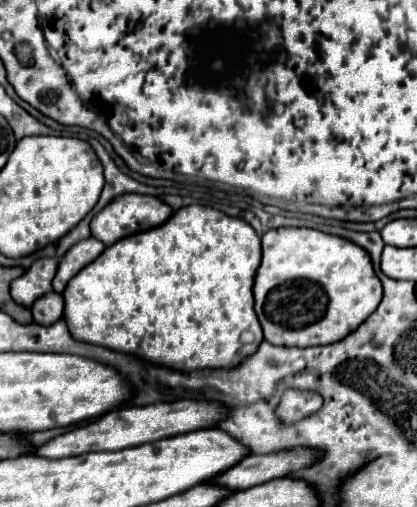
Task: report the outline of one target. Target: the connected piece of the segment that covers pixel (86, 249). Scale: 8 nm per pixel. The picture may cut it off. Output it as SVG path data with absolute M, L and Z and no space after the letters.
M86 238L78 244L74 244L64 258L58 264L58 272L54 276L54 292L62 294L70 278L74 278L84 266L88 266L92 260L96 260L104 252L104 244L96 238Z

